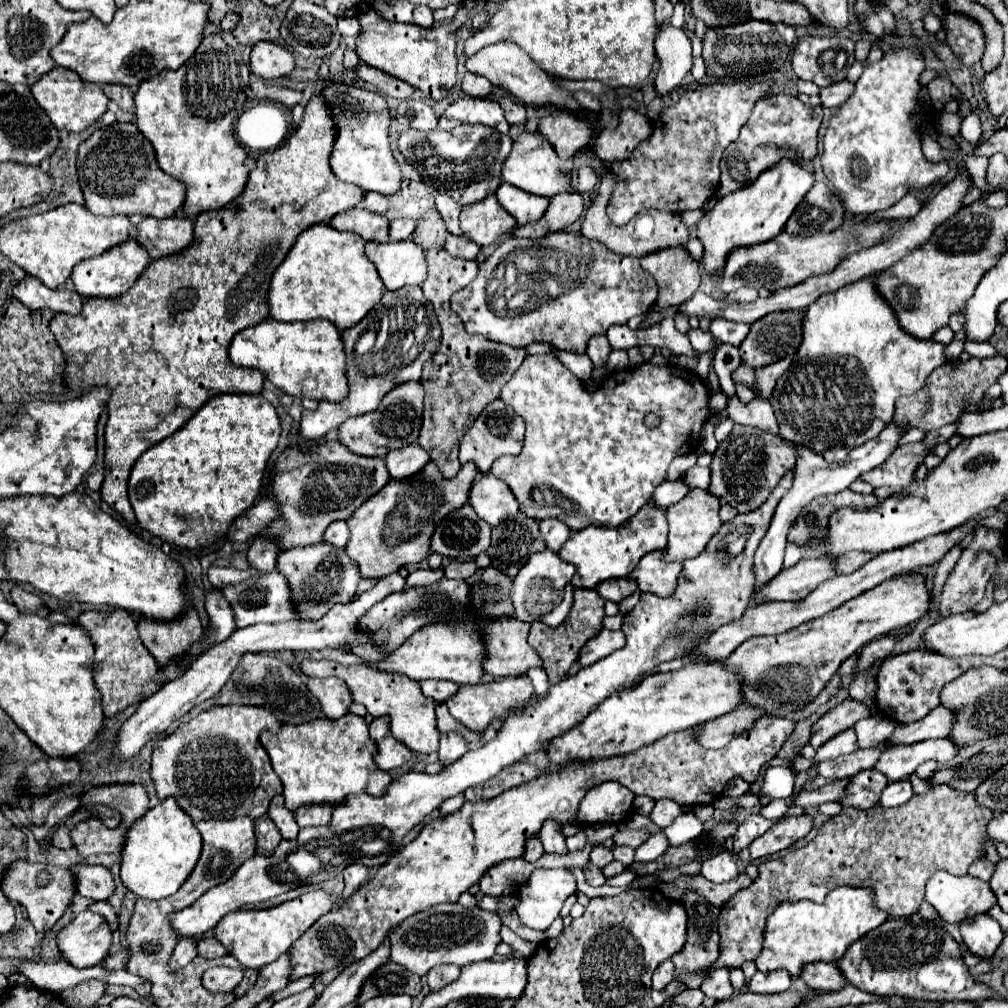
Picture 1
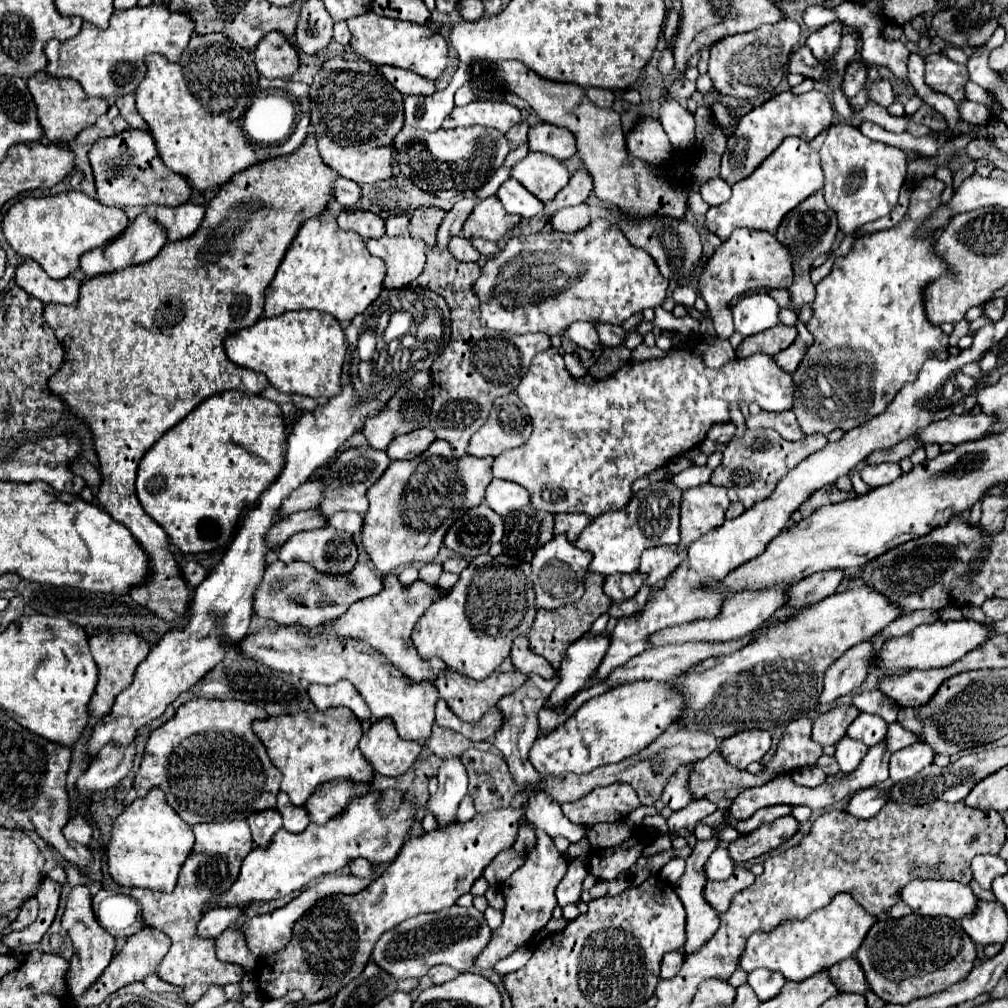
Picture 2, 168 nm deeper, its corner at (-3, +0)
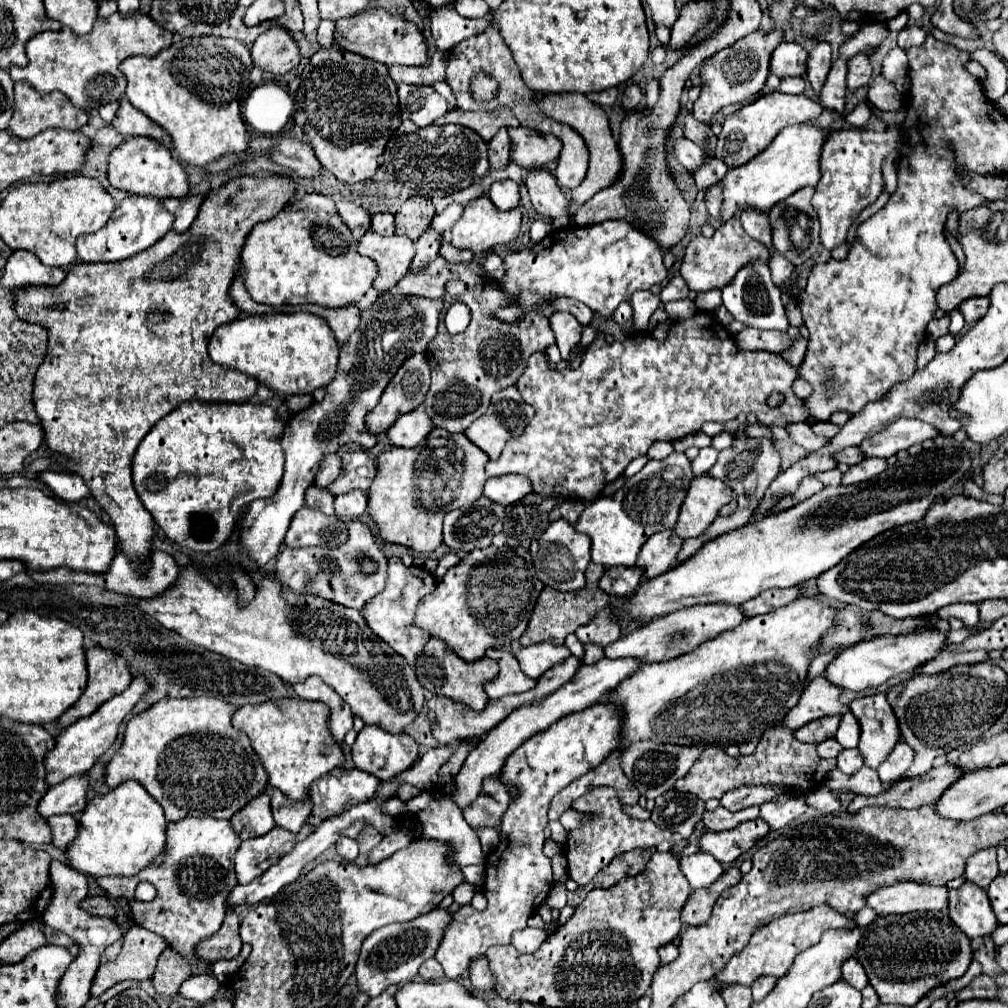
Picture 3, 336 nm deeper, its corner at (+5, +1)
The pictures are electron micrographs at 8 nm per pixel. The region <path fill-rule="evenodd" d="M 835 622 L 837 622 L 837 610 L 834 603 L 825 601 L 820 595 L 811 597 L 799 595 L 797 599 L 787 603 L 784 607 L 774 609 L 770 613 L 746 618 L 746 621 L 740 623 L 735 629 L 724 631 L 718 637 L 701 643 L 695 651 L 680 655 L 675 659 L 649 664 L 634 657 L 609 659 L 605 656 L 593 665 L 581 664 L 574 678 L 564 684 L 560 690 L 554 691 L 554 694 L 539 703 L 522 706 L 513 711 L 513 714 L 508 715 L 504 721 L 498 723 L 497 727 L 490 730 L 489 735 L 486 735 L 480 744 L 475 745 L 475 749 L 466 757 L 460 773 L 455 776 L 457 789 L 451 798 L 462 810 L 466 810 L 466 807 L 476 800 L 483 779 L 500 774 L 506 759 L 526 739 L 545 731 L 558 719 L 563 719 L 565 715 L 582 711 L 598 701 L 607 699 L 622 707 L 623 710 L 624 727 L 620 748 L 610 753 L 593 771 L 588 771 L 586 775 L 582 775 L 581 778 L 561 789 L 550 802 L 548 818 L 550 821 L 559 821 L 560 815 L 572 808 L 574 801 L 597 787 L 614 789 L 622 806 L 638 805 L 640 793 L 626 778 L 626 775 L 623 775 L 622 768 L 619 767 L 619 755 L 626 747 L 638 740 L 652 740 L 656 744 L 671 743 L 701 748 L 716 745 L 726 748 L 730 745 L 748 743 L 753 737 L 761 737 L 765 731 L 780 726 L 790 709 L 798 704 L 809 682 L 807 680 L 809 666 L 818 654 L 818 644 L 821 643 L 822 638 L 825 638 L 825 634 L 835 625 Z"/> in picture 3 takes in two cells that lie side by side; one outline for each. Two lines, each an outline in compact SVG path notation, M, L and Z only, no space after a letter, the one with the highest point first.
M799 595L784 607L746 618L735 629L701 643L695 651L675 659L641 664L641 670L625 679L606 698L623 710L620 748L552 798L549 820L559 821L560 815L573 807L574 801L597 787L614 789L622 806L638 805L640 793L619 767L619 755L638 740L726 748L748 743L753 737L761 737L765 731L783 724L809 682L809 666L818 654L818 644L835 622L834 603L825 601L820 595Z
M603 657L593 665L581 664L574 674L574 678L570 679L569 683L564 684L560 690L554 691L554 694L549 695L549 698L543 699L539 703L522 706L520 709L513 711L513 714L508 715L504 721L498 723L497 727L490 730L489 735L481 740L480 744L475 745L475 749L466 757L466 761L460 769L460 773L455 776L457 789L451 796L462 810L466 810L478 795L483 779L490 776L500 774L506 759L512 755L515 749L522 745L526 739L541 733L551 727L558 719L563 719L565 715L570 715L575 711L582 711L587 707L591 707L594 703L598 703L607 696L617 690L625 679L634 676L641 670L643 660L635 659L634 657L625 657L618 659L609 659Z

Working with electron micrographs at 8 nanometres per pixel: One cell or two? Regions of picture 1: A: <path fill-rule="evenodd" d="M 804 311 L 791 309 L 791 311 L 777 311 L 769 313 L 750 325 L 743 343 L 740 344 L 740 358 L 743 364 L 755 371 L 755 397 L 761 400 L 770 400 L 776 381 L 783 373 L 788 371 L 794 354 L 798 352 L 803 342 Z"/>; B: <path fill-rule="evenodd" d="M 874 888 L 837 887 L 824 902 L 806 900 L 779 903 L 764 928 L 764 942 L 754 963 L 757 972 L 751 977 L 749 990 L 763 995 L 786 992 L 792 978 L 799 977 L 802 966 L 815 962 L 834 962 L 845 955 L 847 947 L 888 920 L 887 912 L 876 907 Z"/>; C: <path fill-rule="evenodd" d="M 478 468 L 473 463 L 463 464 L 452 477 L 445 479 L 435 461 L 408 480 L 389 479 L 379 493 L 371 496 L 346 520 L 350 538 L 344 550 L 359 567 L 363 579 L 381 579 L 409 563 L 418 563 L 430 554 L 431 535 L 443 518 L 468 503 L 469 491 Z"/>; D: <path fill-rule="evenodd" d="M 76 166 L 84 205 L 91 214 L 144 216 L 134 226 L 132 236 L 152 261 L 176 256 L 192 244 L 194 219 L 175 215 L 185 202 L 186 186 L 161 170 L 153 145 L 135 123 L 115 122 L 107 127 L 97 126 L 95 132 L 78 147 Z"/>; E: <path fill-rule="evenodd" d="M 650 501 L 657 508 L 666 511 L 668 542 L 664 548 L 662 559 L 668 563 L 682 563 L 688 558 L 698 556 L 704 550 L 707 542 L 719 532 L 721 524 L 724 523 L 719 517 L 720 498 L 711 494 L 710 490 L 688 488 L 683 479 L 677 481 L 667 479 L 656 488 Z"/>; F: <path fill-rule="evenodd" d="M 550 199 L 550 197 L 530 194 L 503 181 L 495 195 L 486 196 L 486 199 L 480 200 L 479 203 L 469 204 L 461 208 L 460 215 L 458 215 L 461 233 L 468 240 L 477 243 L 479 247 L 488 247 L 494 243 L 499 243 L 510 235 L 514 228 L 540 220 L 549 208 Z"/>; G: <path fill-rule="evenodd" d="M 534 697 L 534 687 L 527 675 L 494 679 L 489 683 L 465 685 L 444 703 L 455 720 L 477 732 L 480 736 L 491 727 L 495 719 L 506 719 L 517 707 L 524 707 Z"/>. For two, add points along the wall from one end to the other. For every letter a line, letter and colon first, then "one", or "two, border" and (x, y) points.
A: two, border (793, 355), (788, 354), (781, 359), (756, 369)
B: two, border (757, 971), (766, 972), (782, 968), (792, 977)
C: one
D: two, border (175, 216), (170, 215), (161, 219), (151, 216), (144, 217)
E: two, border (689, 488), (678, 500), (666, 511)
F: two, border (494, 195), (498, 203), (518, 225)
G: one

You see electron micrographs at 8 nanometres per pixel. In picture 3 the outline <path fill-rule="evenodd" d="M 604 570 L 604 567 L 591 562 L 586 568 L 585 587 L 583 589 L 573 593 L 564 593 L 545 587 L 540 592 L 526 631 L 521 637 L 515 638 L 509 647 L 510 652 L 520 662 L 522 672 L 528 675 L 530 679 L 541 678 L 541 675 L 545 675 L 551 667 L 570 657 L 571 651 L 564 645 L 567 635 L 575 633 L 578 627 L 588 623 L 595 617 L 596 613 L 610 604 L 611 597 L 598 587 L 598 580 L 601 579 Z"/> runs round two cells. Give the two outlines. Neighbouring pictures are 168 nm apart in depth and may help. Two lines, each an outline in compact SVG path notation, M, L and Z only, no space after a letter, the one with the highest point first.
M591 562L585 572L585 587L573 593L564 593L545 587L536 600L526 631L521 637L516 638L522 644L522 647L529 647L529 645L537 643L551 643L551 645L562 646L565 644L567 635L575 633L578 627L588 623L595 617L596 613L608 606L612 600L611 597L598 587L598 580L601 579L604 570L604 567Z
M516 638L511 642L509 650L520 662L522 672L533 680L541 678L541 675L545 675L551 667L561 663L563 659L567 659L571 655L571 651L565 645L555 646L551 643L537 643L529 645L529 647L522 647Z

